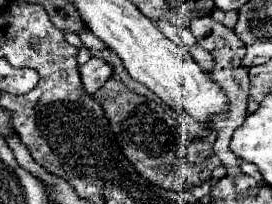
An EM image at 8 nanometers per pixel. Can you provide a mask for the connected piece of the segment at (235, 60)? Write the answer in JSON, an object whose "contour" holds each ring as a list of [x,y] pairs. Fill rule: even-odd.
{"contour":[[[201,16],[201,18],[193,20],[191,22],[191,32],[197,38],[197,44],[213,56],[215,66],[213,66],[213,70],[209,70],[209,76],[213,76],[213,82],[221,84],[221,88],[225,88],[225,96],[229,96],[229,112],[225,112],[225,116],[221,116],[221,120],[213,120],[213,130],[217,132],[217,140],[213,144],[213,150],[219,156],[221,164],[227,168],[227,172],[241,174],[241,170],[239,170],[241,160],[235,158],[235,154],[229,150],[229,140],[231,140],[235,128],[241,126],[245,116],[247,116],[249,68],[245,68],[243,62],[241,62],[243,56],[245,56],[245,46],[241,44],[241,40],[237,38],[237,34],[233,30],[225,28],[225,24],[217,24],[217,20],[213,20],[211,16]]]}

